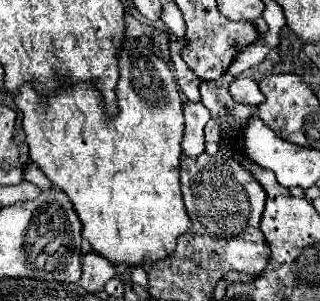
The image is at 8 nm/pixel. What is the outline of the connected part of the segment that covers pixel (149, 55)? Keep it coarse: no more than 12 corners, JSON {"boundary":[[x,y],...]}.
{"boundary":[[124,38],[92,82],[16,106],[30,158],[114,264],[192,226],[172,68]]}

